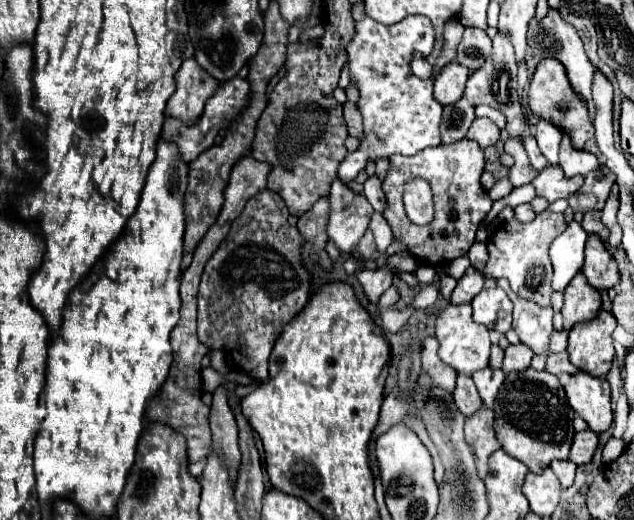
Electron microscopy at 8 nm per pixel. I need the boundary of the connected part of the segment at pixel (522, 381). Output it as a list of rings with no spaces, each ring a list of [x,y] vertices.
[[[525,369],[525,373],[509,373],[495,401],[497,439],[505,453],[525,463],[533,473],[541,473],[553,459],[569,459],[573,443],[575,411],[567,405],[567,397],[557,377],[547,371]]]

